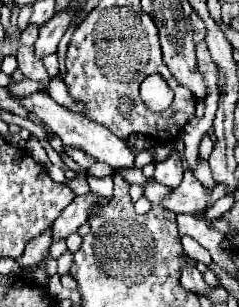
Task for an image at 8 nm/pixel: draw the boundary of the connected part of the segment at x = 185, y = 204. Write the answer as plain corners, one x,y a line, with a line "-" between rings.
179,140
175,144
175,149
181,157
184,175
183,182
179,188
171,190
171,194
167,194
163,200
161,200
161,206
179,214
179,212
185,212
185,214
193,214
195,210
205,210
205,204
209,200
209,192
201,186
201,182
193,176
189,165
184,155
184,143

